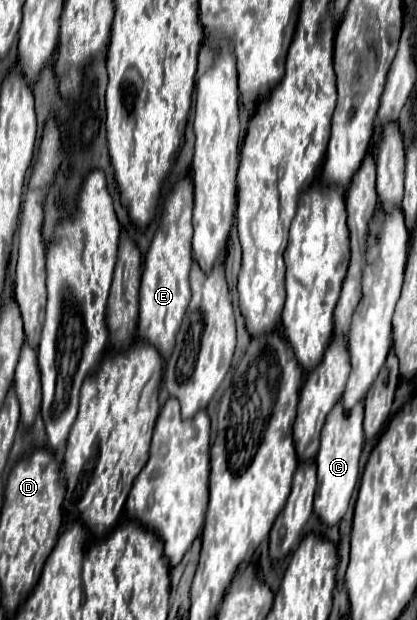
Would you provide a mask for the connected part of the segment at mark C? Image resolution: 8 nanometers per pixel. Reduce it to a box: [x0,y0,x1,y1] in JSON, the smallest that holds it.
[315,401,363,525]

